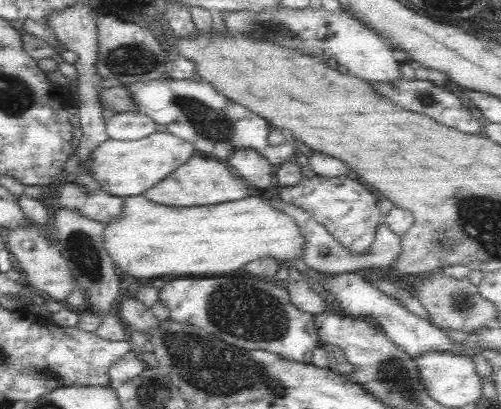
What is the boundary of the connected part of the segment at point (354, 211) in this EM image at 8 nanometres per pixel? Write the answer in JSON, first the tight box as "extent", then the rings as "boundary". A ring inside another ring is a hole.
{"extent":[278,176,383,256],"boundary":[[[319,176],[302,177],[293,186],[279,187],[278,200],[293,204],[309,213],[319,224],[322,224],[329,235],[346,251],[353,255],[363,256],[369,252],[374,236],[379,231],[383,218],[377,209],[377,198],[370,188],[363,188],[359,182],[347,176]]]}

